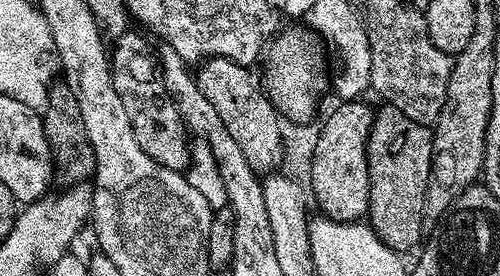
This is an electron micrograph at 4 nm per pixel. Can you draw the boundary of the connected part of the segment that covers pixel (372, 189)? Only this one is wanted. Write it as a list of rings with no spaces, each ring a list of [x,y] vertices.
[[[386,104],[380,107],[375,110],[367,141],[367,218],[375,229],[375,235],[396,254],[403,256],[406,250],[414,251],[425,238],[425,192],[429,188],[433,130],[431,126],[417,124],[417,120],[409,120],[401,108]]]

